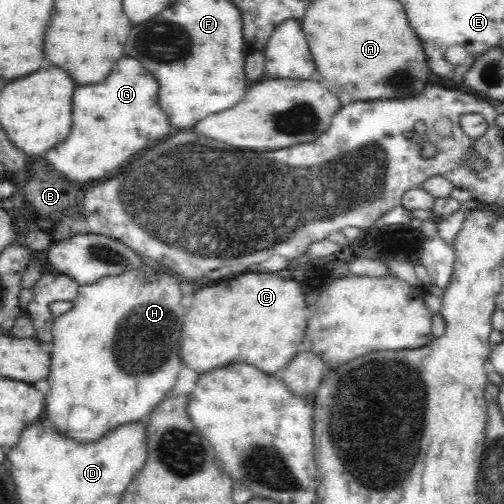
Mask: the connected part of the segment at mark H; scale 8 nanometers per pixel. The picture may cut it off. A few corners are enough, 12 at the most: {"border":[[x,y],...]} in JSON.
{"border":[[160,263],[53,320],[44,418],[75,441],[145,420],[182,366]]}

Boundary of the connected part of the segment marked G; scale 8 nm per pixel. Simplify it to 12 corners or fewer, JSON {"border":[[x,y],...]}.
{"border":[[130,56],[77,86],[44,160],[99,182],[170,134],[158,80]]}

